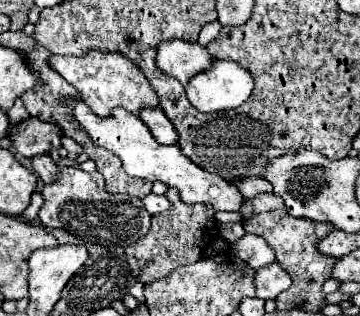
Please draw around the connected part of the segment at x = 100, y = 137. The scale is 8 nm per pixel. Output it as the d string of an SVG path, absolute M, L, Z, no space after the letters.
M67 101L67 105L71 105L75 119L89 133L93 143L113 151L121 159L123 169L129 177L163 181L167 187L175 187L179 191L179 197L187 205L203 203L213 211L239 211L243 197L239 195L233 183L227 183L223 177L197 167L191 159L187 159L181 153L177 145L155 143L155 137L149 133L147 125L137 115L131 115L129 111L123 111L123 109L115 109L113 117L99 117L93 111L89 111L89 107L81 101Z

